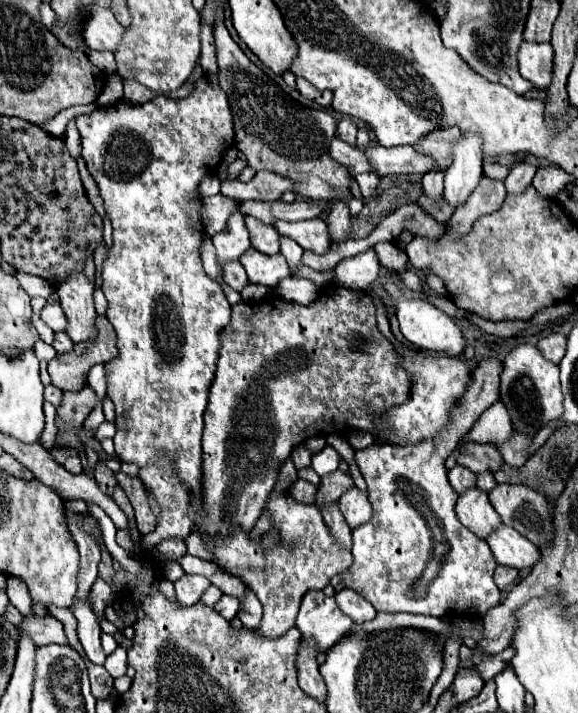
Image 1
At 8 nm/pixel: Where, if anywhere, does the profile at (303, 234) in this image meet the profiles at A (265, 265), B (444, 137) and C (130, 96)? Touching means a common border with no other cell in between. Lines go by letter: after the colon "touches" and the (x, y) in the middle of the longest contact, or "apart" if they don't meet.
A: apart
B: apart
C: apart

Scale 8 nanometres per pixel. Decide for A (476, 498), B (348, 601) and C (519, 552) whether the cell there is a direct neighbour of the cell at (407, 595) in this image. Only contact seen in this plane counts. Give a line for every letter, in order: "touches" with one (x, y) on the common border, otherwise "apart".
A: touches (463, 523)
B: touches (362, 597)
C: touches (491, 550)

